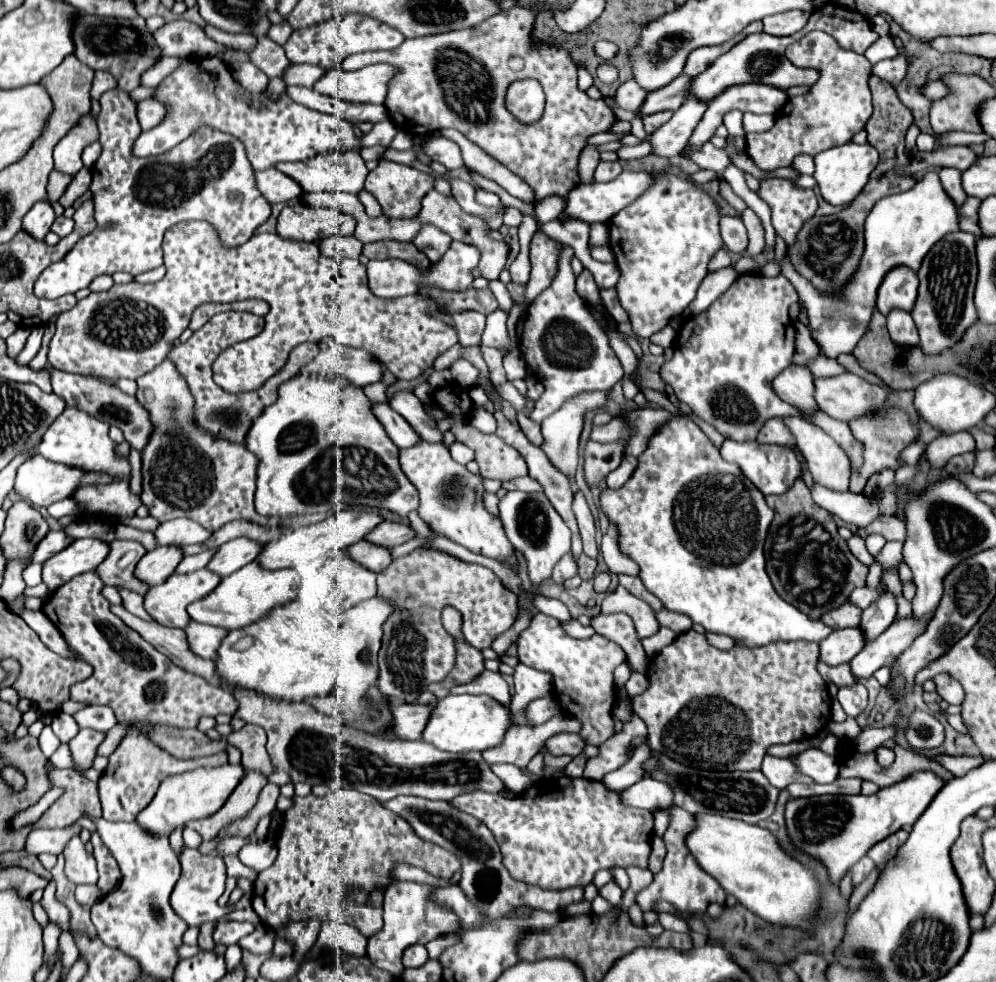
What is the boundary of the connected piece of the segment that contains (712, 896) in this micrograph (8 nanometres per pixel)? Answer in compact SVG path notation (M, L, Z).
M672 806L672 822L670 822L666 834L662 836L666 850L668 850L668 854L666 854L664 858L662 870L654 876L654 882L652 882L646 890L642 890L642 892L638 894L638 898L636 898L638 906L640 906L644 912L654 910L654 906L656 906L658 902L670 902L676 910L688 912L688 914L692 914L692 912L704 912L710 902L724 904L726 894L724 894L724 890L720 888L720 884L718 884L712 876L708 876L708 874L698 866L698 862L692 858L692 854L688 852L688 848L684 848L684 846L686 846L686 844L684 844L684 838L686 838L686 834L692 830L692 826L694 826L692 814L686 812L686 810L682 810L682 808L678 808L678 806Z

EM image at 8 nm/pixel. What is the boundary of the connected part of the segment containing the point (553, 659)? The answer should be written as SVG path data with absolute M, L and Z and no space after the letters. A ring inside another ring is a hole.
M534 614L528 628L518 636L518 660L534 670L542 670L554 676L556 698L562 710L576 716L580 720L580 736L586 744L600 746L614 734L614 716L612 708L616 704L616 684L614 684L614 668L624 662L624 650L600 636L594 634L592 638L578 640L568 636L562 630L562 624L556 618L546 614Z

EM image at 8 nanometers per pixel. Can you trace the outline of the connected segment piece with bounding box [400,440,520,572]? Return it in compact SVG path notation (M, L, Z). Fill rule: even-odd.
M420 440L420 444L414 444L412 448L400 450L400 466L406 478L420 492L418 516L430 526L432 532L462 544L470 552L494 558L518 572L518 556L504 532L500 516L492 516L484 508L484 500L480 500L480 496L484 496L484 478L480 474L472 474L464 464L458 464L450 456L446 444L428 444L426 440Z

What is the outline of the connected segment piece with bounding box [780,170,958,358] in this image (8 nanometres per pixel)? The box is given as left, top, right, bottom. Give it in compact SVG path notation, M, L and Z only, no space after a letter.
M928 170L922 180L914 184L914 188L906 190L898 196L888 196L876 202L872 212L866 218L866 248L864 258L860 262L860 272L854 274L850 284L844 288L844 294L840 296L824 296L818 290L812 288L812 284L796 274L796 268L792 268L792 262L788 260L788 254L782 258L782 274L792 282L792 286L800 292L800 302L806 306L808 318L810 318L810 332L812 338L820 344L820 350L836 358L838 354L850 354L858 340L862 338L868 320L874 310L876 290L888 272L888 268L894 268L898 264L904 264L908 268L918 270L922 258L928 254L928 250L948 232L958 230L958 208L948 200L938 172Z

